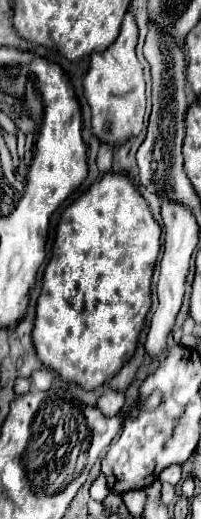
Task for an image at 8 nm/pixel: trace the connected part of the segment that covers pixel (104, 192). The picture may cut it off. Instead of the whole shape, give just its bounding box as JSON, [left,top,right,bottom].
[33,172,161,390]

